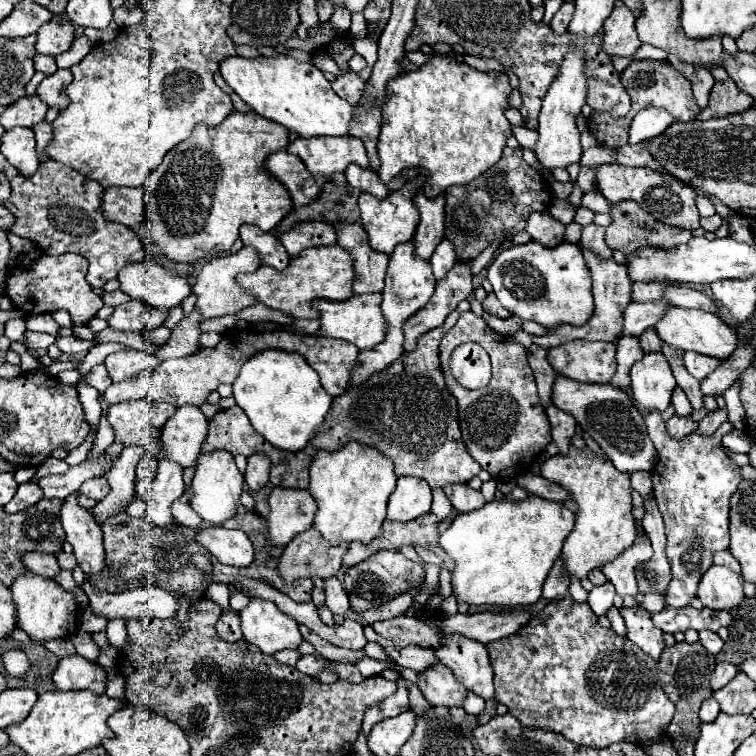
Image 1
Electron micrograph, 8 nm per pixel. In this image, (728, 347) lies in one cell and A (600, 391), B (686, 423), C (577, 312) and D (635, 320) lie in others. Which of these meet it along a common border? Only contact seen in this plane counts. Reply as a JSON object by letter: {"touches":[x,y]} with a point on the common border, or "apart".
{"A":"apart","B":"apart","C":"apart","D":{"touches":[663,316]}}

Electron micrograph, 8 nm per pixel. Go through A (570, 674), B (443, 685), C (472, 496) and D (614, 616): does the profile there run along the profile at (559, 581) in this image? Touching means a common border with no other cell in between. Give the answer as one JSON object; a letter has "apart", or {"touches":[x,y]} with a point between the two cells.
{"A":{"touches":[560,598]},"B":"apart","C":"apart","D":"apart"}

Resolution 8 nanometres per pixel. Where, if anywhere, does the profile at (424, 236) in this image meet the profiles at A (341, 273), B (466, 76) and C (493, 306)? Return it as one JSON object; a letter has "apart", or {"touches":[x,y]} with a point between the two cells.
{"A":"apart","B":{"touches":[431,197]},"C":"apart"}

